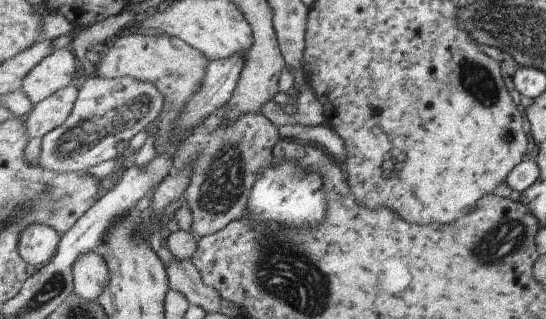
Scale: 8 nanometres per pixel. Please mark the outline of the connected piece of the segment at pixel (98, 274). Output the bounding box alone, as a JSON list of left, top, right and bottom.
[74,251,110,300]

